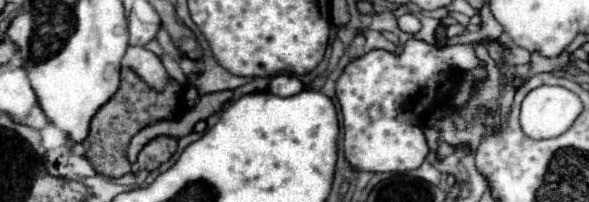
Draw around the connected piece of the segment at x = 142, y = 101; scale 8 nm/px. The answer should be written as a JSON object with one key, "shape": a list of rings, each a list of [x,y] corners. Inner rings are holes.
{"shape":[[[122,69],[122,79],[120,79],[118,91],[106,105],[102,105],[96,111],[96,115],[90,121],[90,133],[84,139],[86,157],[98,173],[102,173],[106,177],[122,177],[126,173],[132,173],[132,163],[126,157],[128,143],[142,127],[146,127],[154,121],[160,121],[160,119],[170,119],[172,109],[174,109],[174,113],[178,111],[178,107],[182,103],[182,89],[174,87],[174,85],[178,85],[178,83],[170,79],[166,89],[158,93],[158,91],[150,89],[134,71]]]}

